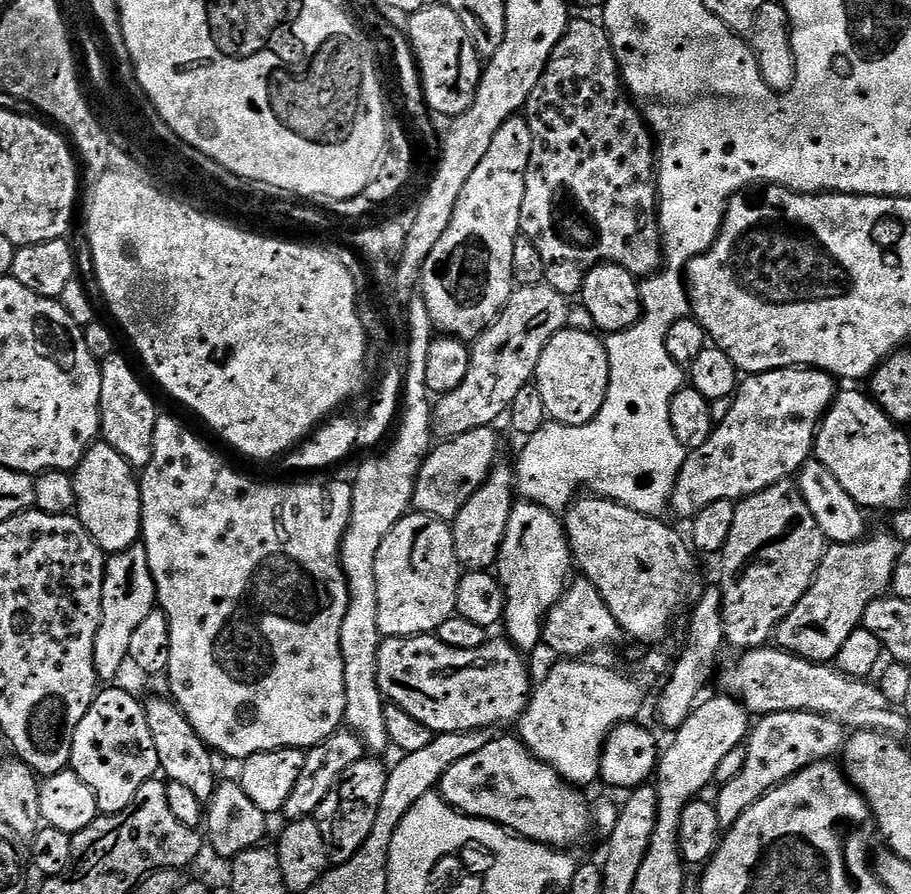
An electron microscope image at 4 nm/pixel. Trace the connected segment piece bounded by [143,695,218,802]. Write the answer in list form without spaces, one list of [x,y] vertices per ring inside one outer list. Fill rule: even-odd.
[[[152,696],[149,700],[143,701],[146,726],[150,726],[150,734],[154,738],[154,750],[158,750],[160,772],[168,780],[182,782],[182,786],[193,791],[199,800],[207,802],[215,794],[218,783],[218,777],[215,776],[216,768],[212,765],[214,753],[202,742],[202,738],[198,738],[194,726],[190,726],[186,714],[182,714],[175,700],[164,696]]]

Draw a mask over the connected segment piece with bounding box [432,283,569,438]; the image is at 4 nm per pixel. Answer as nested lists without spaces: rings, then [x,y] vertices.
[[[525,284],[513,291],[506,306],[496,315],[495,320],[485,328],[479,337],[470,344],[470,366],[466,370],[466,378],[454,390],[443,393],[435,401],[432,410],[432,431],[437,437],[451,438],[458,434],[466,434],[470,430],[478,430],[495,425],[496,419],[507,413],[510,402],[518,395],[522,386],[533,383],[538,358],[542,358],[542,350],[546,350],[546,342],[554,338],[569,323],[569,301],[561,292],[556,292],[546,284]]]

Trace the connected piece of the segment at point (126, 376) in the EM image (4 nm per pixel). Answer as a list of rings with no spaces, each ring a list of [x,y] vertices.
[[[121,354],[103,357],[100,364],[102,374],[102,398],[100,399],[100,431],[103,443],[114,446],[122,458],[134,470],[143,470],[154,454],[154,430],[161,413],[156,409],[156,400],[140,381],[132,364]]]

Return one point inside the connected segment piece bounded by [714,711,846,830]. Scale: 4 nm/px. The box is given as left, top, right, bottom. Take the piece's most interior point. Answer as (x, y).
(780, 744)

